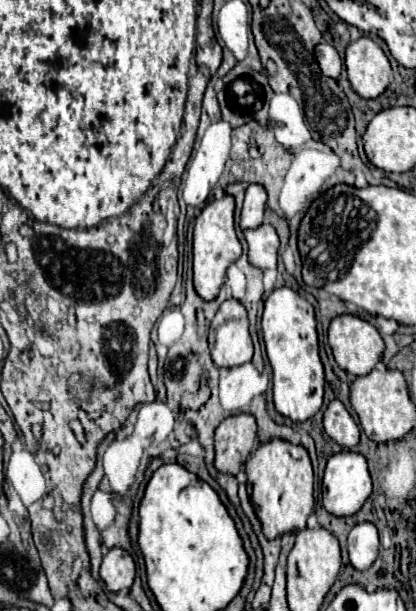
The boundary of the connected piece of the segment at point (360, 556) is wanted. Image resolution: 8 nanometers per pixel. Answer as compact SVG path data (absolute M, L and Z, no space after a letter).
M372 522L356 524L348 534L348 554L356 570L366 570L378 556L378 528Z

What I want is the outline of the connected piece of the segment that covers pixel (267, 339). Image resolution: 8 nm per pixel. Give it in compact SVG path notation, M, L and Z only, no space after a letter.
M288 286L274 290L262 314L262 338L272 364L272 390L276 410L292 422L304 422L322 408L324 366L318 350L314 306Z

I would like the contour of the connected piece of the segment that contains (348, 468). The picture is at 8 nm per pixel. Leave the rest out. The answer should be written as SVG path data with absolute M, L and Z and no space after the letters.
M346 450L346 452L338 452L334 456L328 458L326 470L324 470L324 478L322 478L322 502L324 508L334 514L334 516L352 516L356 514L362 504L366 502L366 498L372 494L372 478L368 472L368 464L366 458L358 452Z

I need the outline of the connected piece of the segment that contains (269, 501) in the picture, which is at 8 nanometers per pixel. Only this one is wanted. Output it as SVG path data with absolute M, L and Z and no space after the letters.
M272 438L258 446L244 470L248 474L248 482L252 482L250 500L268 538L276 538L284 532L306 526L306 518L314 509L314 474L308 450L304 446Z

